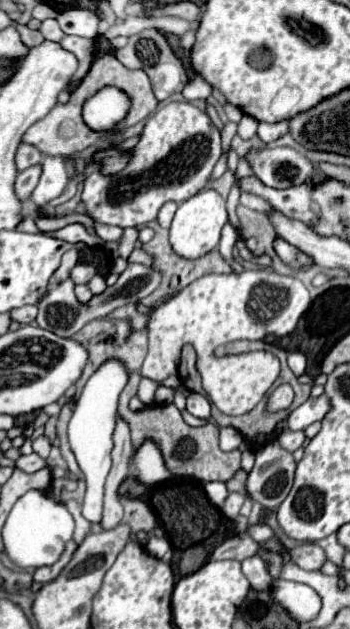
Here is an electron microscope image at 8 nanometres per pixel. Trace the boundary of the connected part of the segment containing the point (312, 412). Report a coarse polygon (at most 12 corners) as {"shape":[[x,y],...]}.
{"shape":[[327,395],[309,397],[291,413],[287,425],[303,431],[331,409]]}

